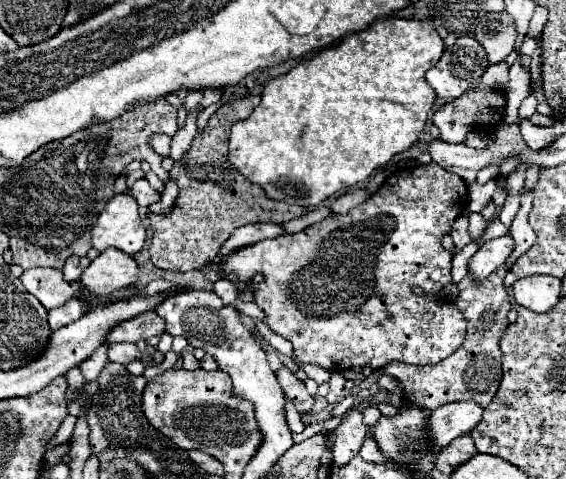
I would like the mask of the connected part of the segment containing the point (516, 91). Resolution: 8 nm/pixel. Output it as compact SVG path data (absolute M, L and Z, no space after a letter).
M520 49L516 51L518 59L509 69L509 83L507 91L507 108L503 117L505 123L517 123L519 121L518 108L524 99L531 93L531 75L530 71L522 66L520 58L522 53Z

